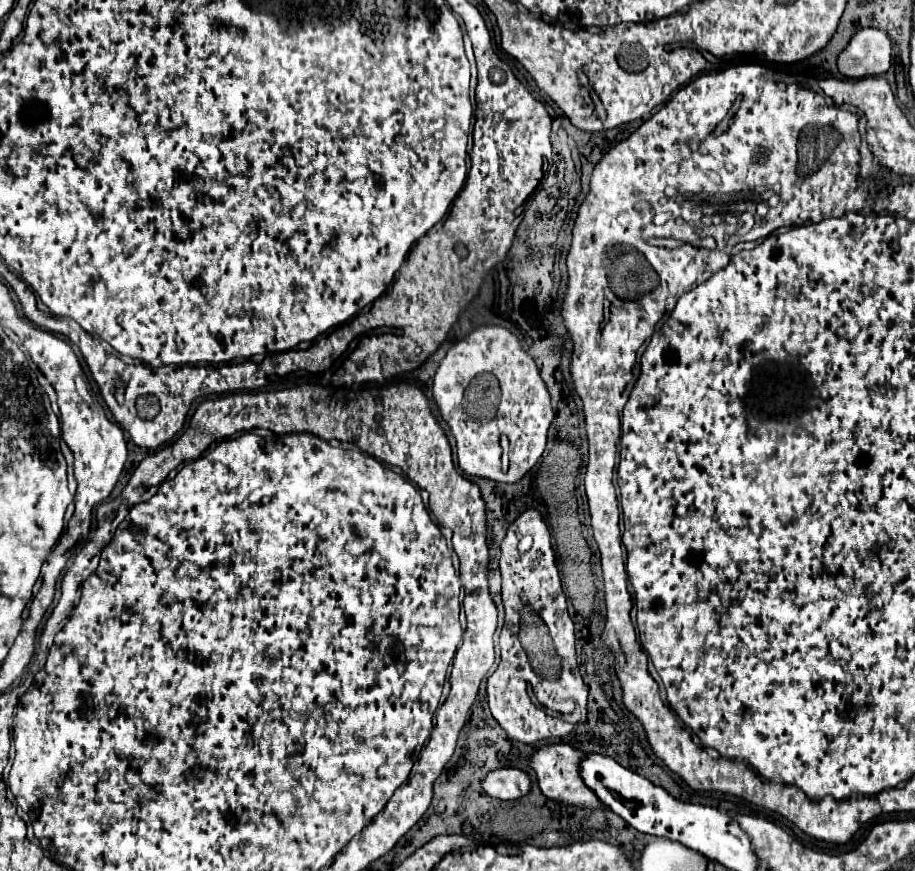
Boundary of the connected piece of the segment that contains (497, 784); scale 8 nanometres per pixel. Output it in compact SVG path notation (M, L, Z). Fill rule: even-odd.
M512 767L494 769L482 779L482 789L496 799L518 799L530 791L530 777Z

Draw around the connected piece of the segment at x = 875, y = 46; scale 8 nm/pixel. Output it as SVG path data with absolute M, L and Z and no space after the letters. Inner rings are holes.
M860 29L838 56L838 69L850 79L884 75L892 61L890 49L890 39L884 31Z

